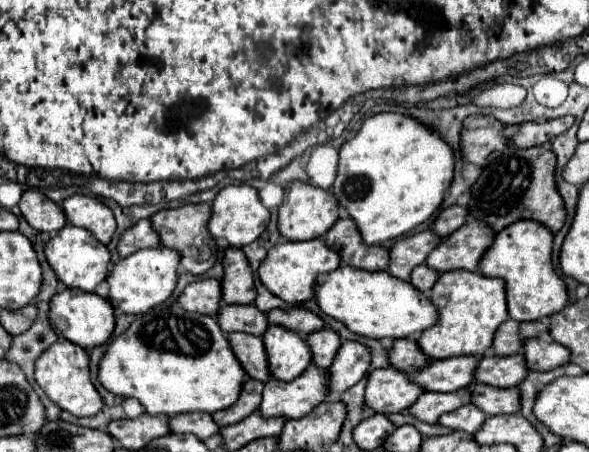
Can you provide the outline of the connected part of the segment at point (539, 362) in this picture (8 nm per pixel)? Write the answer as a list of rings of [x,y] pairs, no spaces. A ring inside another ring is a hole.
[[[526,339],[522,343],[522,355],[524,355],[528,371],[550,371],[554,367],[566,365],[570,351],[566,351],[554,341]]]

